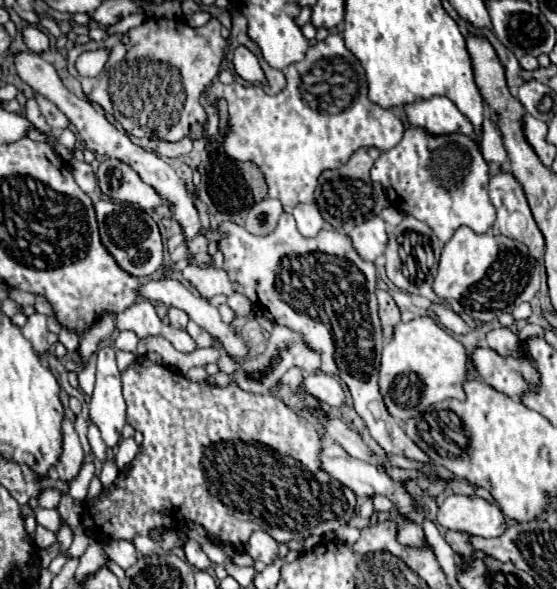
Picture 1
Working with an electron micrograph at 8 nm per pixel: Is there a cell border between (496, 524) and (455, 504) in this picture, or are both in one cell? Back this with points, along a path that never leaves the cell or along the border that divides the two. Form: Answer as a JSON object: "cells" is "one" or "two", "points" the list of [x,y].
{"cells":"one","points":[[476,518]]}

